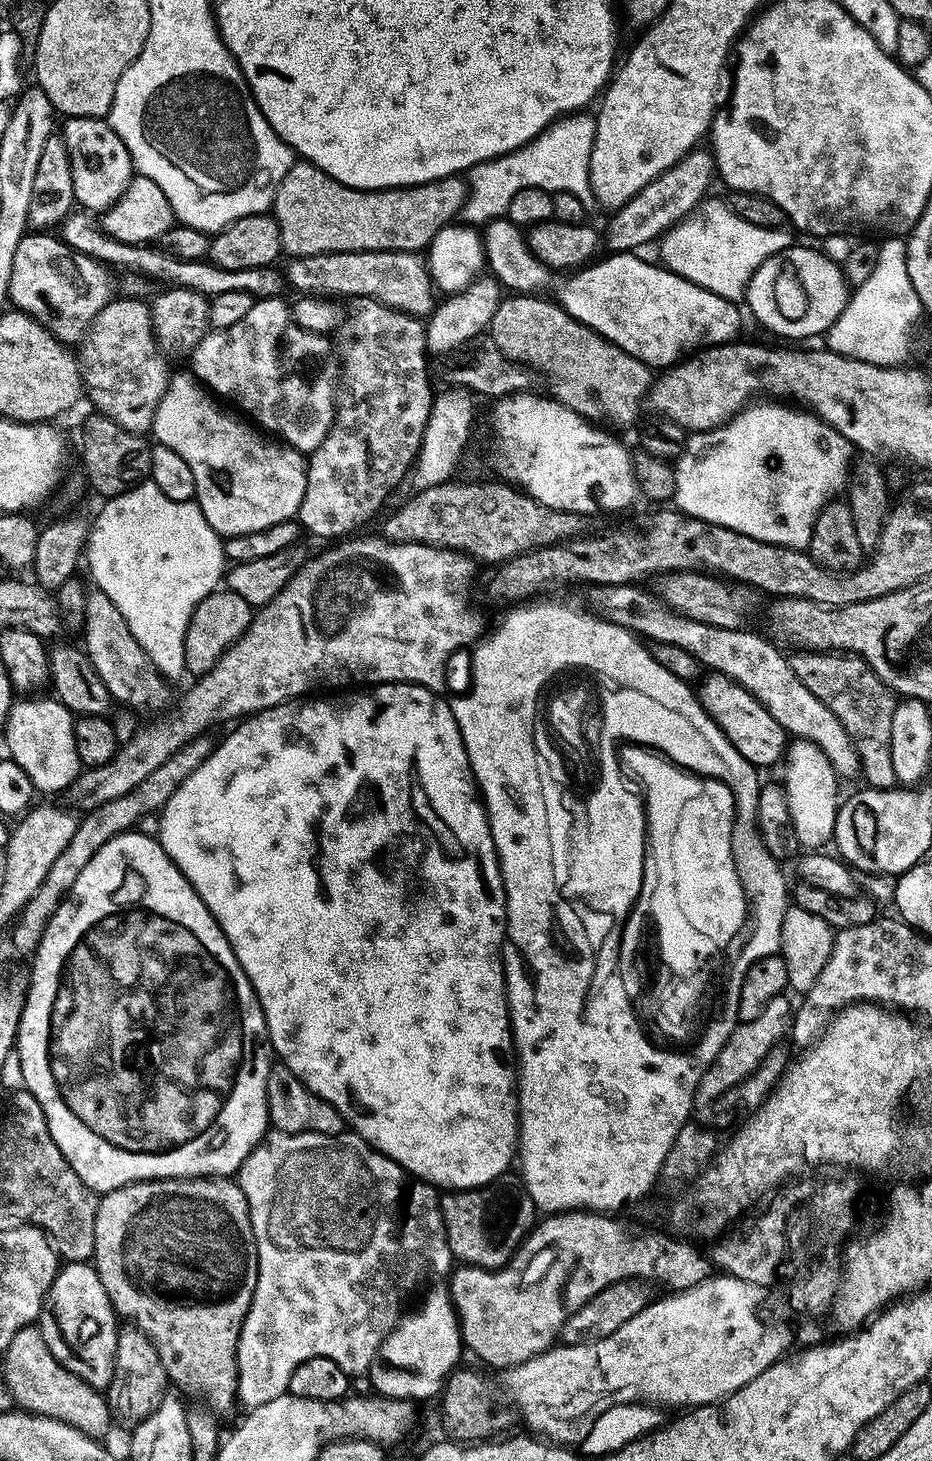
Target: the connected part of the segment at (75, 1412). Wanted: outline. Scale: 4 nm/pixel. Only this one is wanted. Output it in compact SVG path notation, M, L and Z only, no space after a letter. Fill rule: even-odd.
M29 1326L18 1330L18 1334L10 1338L10 1346L3 1352L2 1360L2 1379L17 1409L60 1420L93 1438L104 1438L108 1427L113 1427L112 1411L108 1409L105 1393L70 1374L70 1370L66 1370L66 1366L62 1366L58 1358L50 1354L46 1338L42 1338L39 1327Z

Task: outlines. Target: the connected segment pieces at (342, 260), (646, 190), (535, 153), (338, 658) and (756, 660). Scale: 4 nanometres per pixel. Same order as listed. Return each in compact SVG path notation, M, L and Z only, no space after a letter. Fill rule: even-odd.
M327 252L326 254L318 254L317 256L298 256L289 259L287 262L289 263L288 276L286 272L287 283L289 280L289 282L297 288L297 293L307 294L309 297L343 298L342 296L348 296L347 298L355 298L357 296L365 296L371 300L382 302L386 306L390 306L399 312L405 312L411 316L419 316L421 318L427 317L434 308L434 299L432 300L432 294L434 295L434 287L430 273L428 273L428 265L423 255L414 252Z
M693 150L688 152L672 168L654 178L626 206L615 209L611 213L612 221L608 229L603 229L602 240L609 253L629 252L640 250L643 244L659 241L669 228L674 227L690 212L695 211L705 197L709 195L708 187L712 184L712 176L717 175L716 161L711 151ZM608 243L608 244L607 244Z
M581 110L562 116L543 128L529 144L468 169L468 201L462 206L459 219L465 225L488 225L507 213L518 190L527 188L541 188L551 193L569 192L574 198L582 198L585 209L595 209L597 203L590 186L590 150L594 150L596 117L588 114Z
M363 534L353 535L351 538L345 539L343 542L337 543L329 552L324 552L320 557L309 559L302 567L296 571L290 578L290 582L282 591L277 594L272 603L264 605L253 615L252 624L245 630L243 636L236 643L231 644L222 654L222 658L213 666L213 668L205 672L203 676L195 681L196 685L185 694L180 700L180 705L176 709L173 707L167 713L168 719L158 720L149 728L142 727L136 730L128 741L121 743L116 750L116 754L112 760L104 765L89 767L87 770L81 771L77 776L72 787L67 789L66 796L69 796L75 807L80 810L89 810L98 805L111 800L122 798L128 793L135 793L136 787L143 782L147 776L155 777L160 771L160 767L168 758L176 756L189 742L197 739L203 728L208 728L216 719L228 720L231 716L235 718L247 718L257 712L273 708L279 704L287 704L290 700L298 700L307 697L315 688L344 688L347 684L364 684L360 686L375 686L378 684L420 684L423 688L428 688L437 694L443 693L444 688L444 667L448 664L448 659L455 654L459 648L464 648L475 645L478 638L483 637L486 632L484 630L484 620L480 616L476 616L474 609L468 605L468 587L472 584L472 579L476 576L477 565L472 557L464 555L463 552L451 552L448 548L435 548L429 544L421 544L419 542L397 542L394 540L385 540L383 535L362 536Z
M636 584L593 587L591 607L603 619L627 628L645 641L682 647L699 660L705 669L738 682L751 696L758 698L758 702L762 702L766 710L770 710L770 714L784 727L789 737L817 744L841 781L860 776L858 750L854 750L850 734L846 734L842 722L834 718L833 712L818 698L814 698L814 694L806 690L806 686L802 686L802 682L794 674L789 657L784 657L771 639L763 640L758 633L748 632L744 628L723 628L710 626L706 622L694 622L694 618L686 618L681 612L667 608L651 591L643 592L640 588L643 587Z

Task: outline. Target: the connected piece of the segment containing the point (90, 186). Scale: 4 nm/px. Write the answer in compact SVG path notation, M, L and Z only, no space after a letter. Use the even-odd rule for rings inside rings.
M69 116L63 121L64 145L70 158L70 178L74 182L74 201L92 214L103 213L128 189L134 175L134 165L122 138L104 118Z

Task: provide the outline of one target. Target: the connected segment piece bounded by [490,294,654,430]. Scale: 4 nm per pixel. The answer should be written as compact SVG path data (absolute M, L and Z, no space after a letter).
M508 294L501 299L490 325L490 337L501 354L529 370L540 371L548 379L555 400L577 412L583 420L612 430L634 423L640 416L640 407L645 407L654 379L653 369L596 333L590 326L576 321L558 303L539 298L536 294Z

